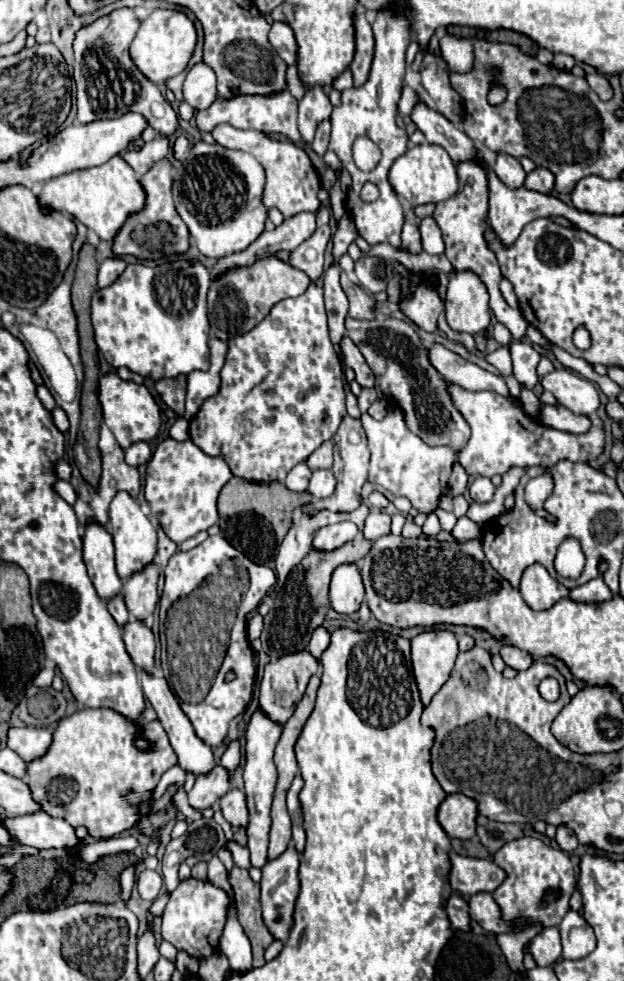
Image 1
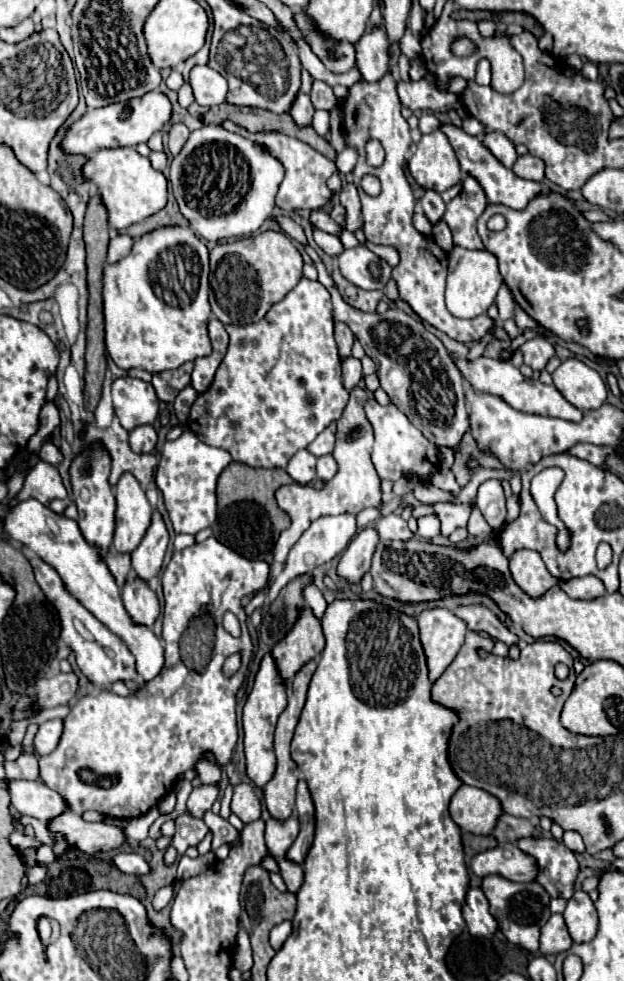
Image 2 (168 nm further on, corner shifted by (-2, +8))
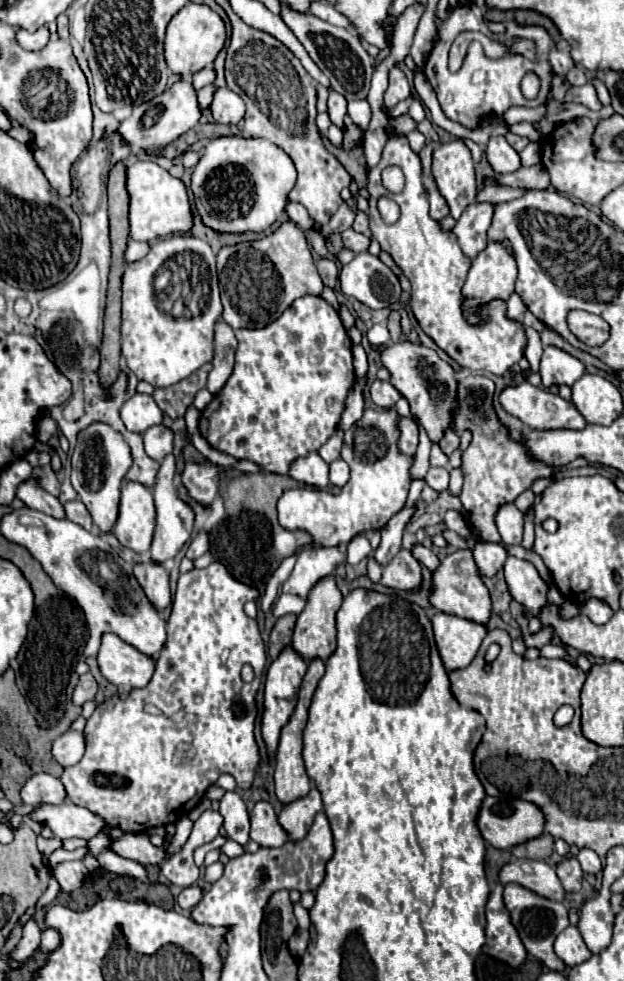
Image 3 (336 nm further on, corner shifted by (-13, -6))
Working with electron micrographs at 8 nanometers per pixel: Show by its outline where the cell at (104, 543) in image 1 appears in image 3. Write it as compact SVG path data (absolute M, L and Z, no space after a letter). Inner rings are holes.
M94 422L78 434L78 442L72 454L72 486L80 494L80 500L88 508L96 528L104 534L112 532L118 520L122 480L130 466L132 466L130 448L126 446L124 438L110 426Z

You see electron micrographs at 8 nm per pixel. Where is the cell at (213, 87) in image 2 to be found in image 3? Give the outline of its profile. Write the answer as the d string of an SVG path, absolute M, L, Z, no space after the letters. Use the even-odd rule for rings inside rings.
M216 88L210 112L220 124L240 124L244 118L244 102L230 88Z

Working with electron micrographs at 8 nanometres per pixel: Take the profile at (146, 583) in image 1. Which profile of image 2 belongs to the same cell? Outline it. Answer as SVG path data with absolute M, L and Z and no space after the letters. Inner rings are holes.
M153 510L151 526L147 528L139 548L131 552L131 562L133 562L131 566L139 578L151 580L161 570L167 544L169 544L169 532L163 522L163 516L157 510Z

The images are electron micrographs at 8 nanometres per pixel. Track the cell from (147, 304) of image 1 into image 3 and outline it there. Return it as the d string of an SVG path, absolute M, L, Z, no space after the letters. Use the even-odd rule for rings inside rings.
M172 236L158 240L150 246L150 252L126 266L122 276L122 356L126 358L128 368L156 388L172 386L192 372L196 372L202 364L212 362L214 356L214 326L220 320L222 304L220 304L220 288L216 276L216 256L212 248L194 236ZM168 262L168 270L172 272L170 286L164 294L160 294L154 286L154 278L158 270Z

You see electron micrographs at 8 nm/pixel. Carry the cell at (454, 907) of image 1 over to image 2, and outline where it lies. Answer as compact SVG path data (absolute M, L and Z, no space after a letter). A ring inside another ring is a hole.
M471 888L467 892L467 900L463 906L463 918L471 936L477 938L493 938L497 932L497 920L489 912L489 900L485 898L481 888Z

